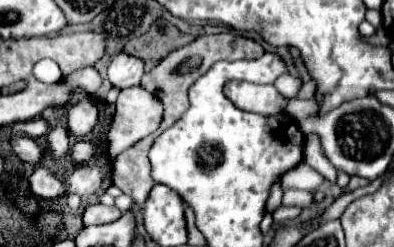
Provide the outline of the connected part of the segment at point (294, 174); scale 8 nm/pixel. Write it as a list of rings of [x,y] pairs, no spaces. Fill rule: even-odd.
[[[303,162],[303,164],[299,164],[297,168],[289,170],[289,172],[281,178],[281,188],[283,188],[283,192],[289,190],[289,188],[307,190],[307,192],[317,192],[323,182],[325,182],[325,178],[323,178],[317,170],[313,170],[311,166],[307,166],[307,164]]]

